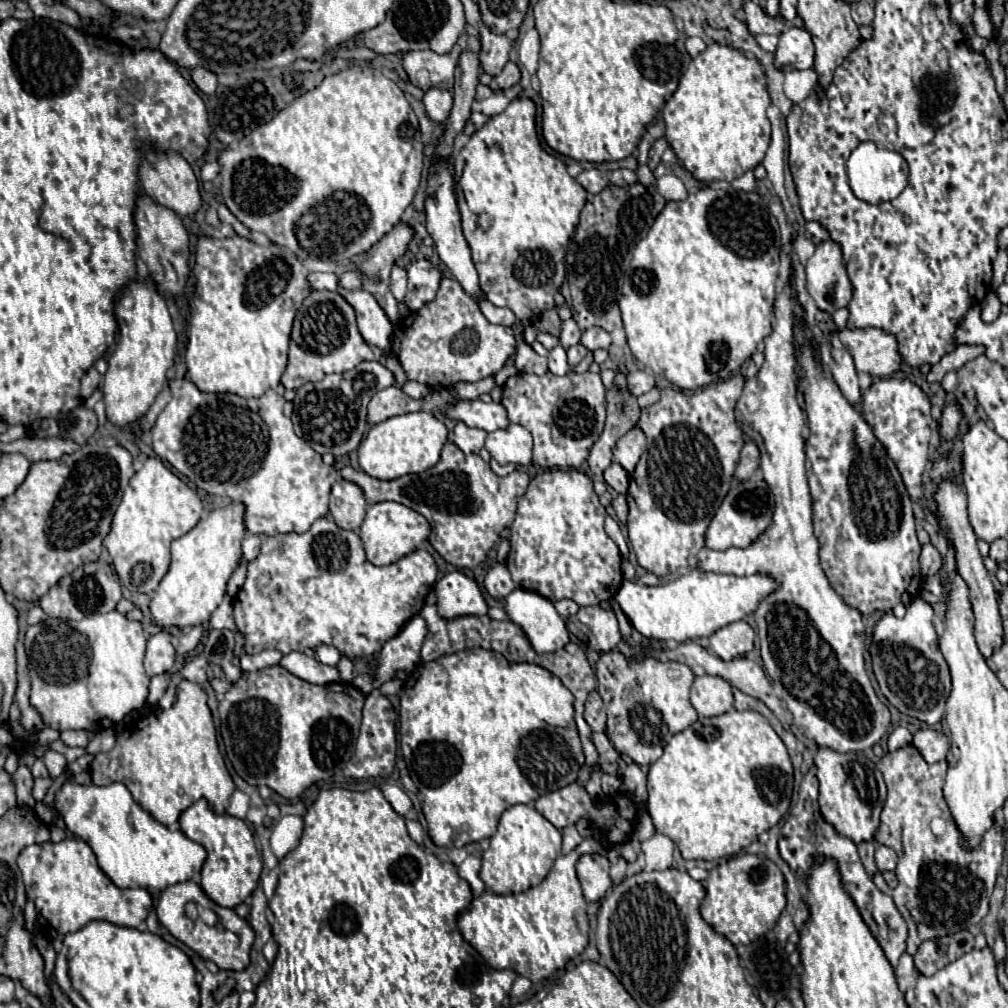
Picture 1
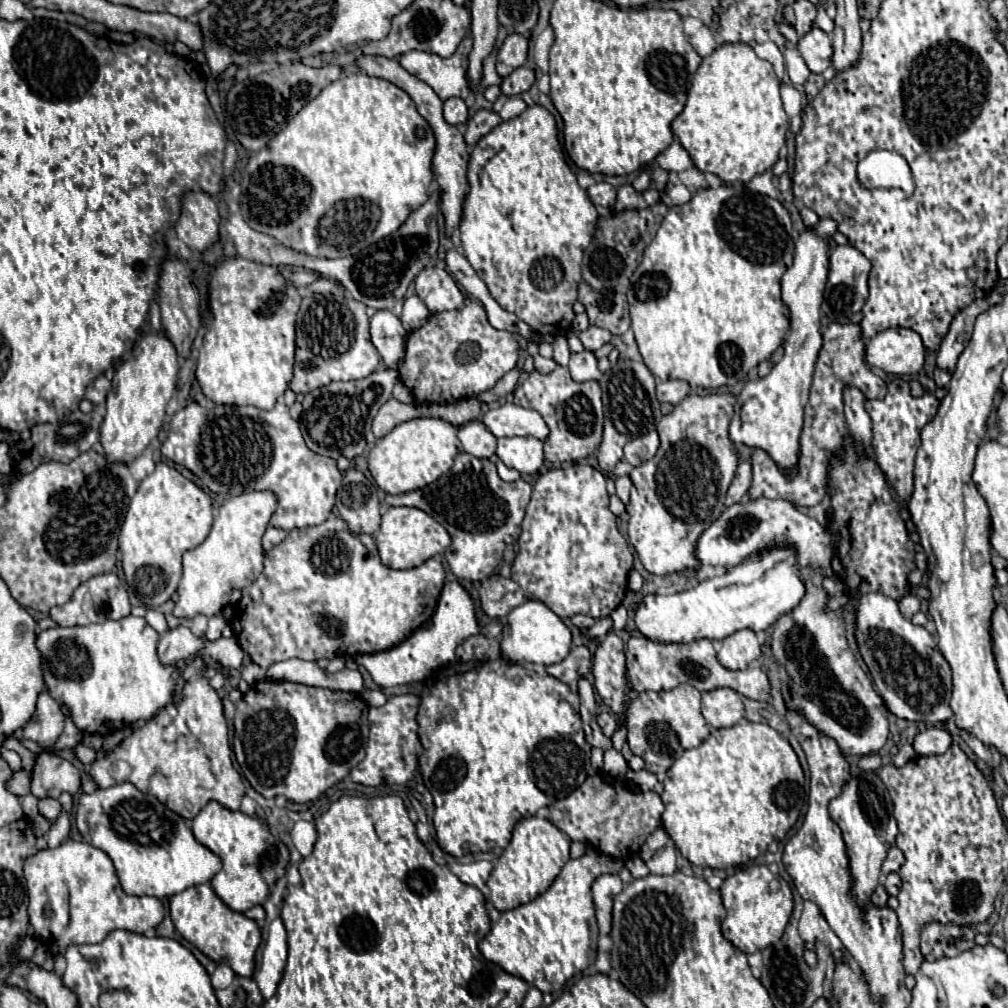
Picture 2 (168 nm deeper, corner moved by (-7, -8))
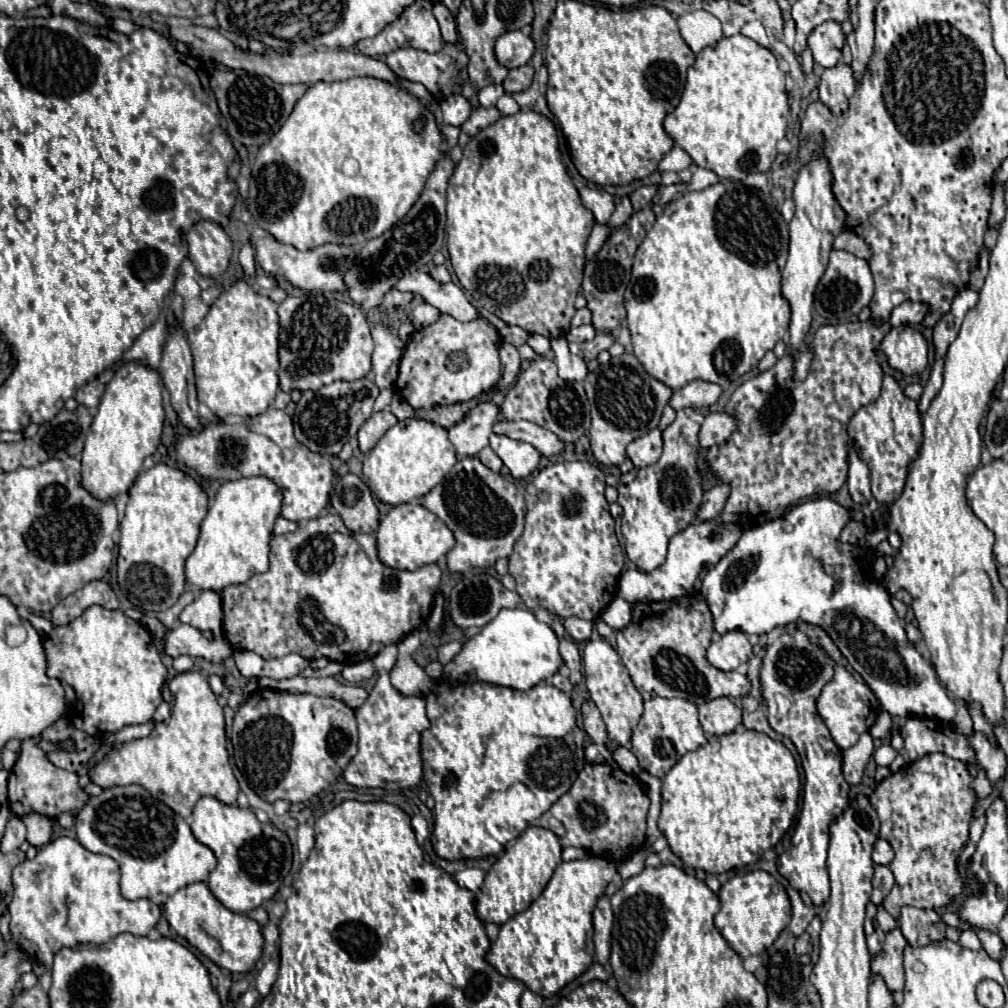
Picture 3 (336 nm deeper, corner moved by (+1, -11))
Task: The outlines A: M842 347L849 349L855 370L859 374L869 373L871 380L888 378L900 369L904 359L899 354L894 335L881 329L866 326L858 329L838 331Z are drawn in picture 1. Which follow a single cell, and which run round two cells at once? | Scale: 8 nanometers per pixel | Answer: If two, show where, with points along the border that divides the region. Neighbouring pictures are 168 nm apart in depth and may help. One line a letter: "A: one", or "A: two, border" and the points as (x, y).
A: one

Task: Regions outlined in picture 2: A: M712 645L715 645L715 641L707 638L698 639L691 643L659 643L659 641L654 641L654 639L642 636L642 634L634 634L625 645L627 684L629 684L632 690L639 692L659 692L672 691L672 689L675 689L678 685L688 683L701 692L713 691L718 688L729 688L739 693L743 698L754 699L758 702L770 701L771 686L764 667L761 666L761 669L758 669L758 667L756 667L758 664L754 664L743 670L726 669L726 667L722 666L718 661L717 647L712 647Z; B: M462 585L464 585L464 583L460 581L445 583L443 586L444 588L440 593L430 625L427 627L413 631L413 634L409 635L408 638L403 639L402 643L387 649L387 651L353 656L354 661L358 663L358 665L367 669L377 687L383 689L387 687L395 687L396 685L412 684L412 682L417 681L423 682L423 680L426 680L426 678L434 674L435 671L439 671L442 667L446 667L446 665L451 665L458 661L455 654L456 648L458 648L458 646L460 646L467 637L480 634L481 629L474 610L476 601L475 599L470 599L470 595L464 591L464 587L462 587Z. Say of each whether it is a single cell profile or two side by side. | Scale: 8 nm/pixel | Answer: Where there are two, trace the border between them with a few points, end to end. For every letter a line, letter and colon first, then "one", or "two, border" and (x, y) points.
A: one
B: one

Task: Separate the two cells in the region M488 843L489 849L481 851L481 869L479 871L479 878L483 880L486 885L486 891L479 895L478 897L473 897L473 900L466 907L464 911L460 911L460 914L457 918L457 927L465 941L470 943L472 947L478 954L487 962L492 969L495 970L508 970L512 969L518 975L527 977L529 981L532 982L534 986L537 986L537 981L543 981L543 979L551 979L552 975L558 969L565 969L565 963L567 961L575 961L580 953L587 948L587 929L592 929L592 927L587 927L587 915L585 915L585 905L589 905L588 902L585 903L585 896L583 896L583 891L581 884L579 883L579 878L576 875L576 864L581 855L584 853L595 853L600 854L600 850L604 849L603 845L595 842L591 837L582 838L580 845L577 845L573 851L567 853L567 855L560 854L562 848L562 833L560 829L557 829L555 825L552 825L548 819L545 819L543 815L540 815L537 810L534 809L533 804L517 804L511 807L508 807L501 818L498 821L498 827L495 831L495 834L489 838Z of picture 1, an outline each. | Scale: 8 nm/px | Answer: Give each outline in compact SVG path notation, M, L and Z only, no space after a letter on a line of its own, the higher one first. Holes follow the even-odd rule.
M517 804L508 807L501 814L495 834L489 838L488 843L491 843L489 849L481 851L482 864L479 871L479 878L485 883L486 891L501 895L518 894L531 887L536 887L548 875L549 870L553 867L555 858L561 852L562 833L548 819L540 815L534 809L533 804Z
M591 837L590 838L582 838L582 842L580 845L577 845L573 851L570 851L570 853L567 853L567 855L560 854L558 857L555 858L555 862L553 864L553 867L551 870L549 870L549 873L547 876L545 876L545 879L539 883L536 887L531 887L529 889L526 889L524 892L519 892L518 894L509 894L509 895L501 895L496 894L490 891L485 891L482 893L482 895L479 895L478 897L473 897L473 900L469 905L466 907L464 911L460 911L460 914L457 918L457 927L465 941L467 943L470 943L472 947L476 951L478 951L478 954L483 958L485 962L487 962L492 969L495 970L508 970L512 969L512 971L515 971L518 975L522 975L523 977L527 977L529 981L532 982L534 986L537 986L537 981L543 981L543 979L551 979L552 975L558 970L558 969L565 969L565 963L567 961L575 961L575 958L577 958L580 953L587 948L587 941L589 941L589 937L587 937L587 929L592 929L592 927L587 927L587 915L585 915L585 905L589 905L588 902L585 903L585 896L583 896L583 891L581 884L579 883L579 878L576 875L576 864L579 860L579 857L581 855L584 855L584 853L595 853L600 854L600 850L604 849L603 845L598 844L595 842Z

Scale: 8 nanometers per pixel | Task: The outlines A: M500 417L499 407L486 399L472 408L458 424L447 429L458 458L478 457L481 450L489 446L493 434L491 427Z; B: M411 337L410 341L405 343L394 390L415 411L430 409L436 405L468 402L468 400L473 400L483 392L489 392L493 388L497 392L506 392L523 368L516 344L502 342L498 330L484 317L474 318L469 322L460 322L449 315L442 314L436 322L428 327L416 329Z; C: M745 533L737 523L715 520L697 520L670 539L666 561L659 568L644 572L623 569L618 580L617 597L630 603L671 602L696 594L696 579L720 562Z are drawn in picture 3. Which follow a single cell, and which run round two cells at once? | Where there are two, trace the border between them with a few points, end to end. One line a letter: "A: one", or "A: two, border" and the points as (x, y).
A: one
B: two, border (502, 342), (498, 349), (500, 376), (494, 385), (495, 387)
C: one

